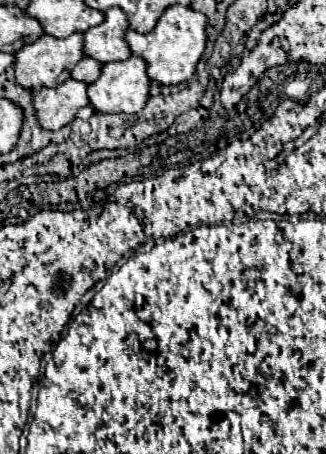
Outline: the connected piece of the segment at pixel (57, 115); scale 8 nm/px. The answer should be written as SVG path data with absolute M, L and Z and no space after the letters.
M68 79L62 85L52 87L42 87L32 93L34 101L34 111L38 125L42 129L60 129L68 123L74 121L74 113L80 107L88 105L88 95L86 87L80 81Z

